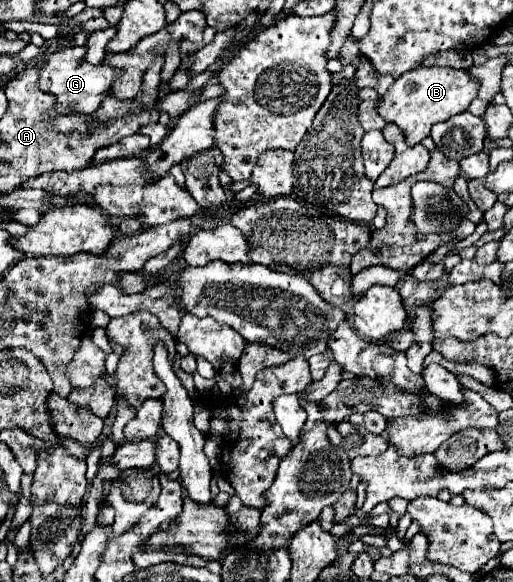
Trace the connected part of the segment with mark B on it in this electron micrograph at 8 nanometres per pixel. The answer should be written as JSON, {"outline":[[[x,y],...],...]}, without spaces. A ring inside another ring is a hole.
{"outline":[[[422,66],[406,72],[390,86],[390,90],[382,96],[382,102],[378,104],[378,112],[386,122],[398,124],[406,134],[406,142],[414,146],[426,136],[430,136],[432,124],[444,122],[460,112],[466,112],[470,102],[478,96],[478,88],[480,82],[468,70],[446,66]]]}

